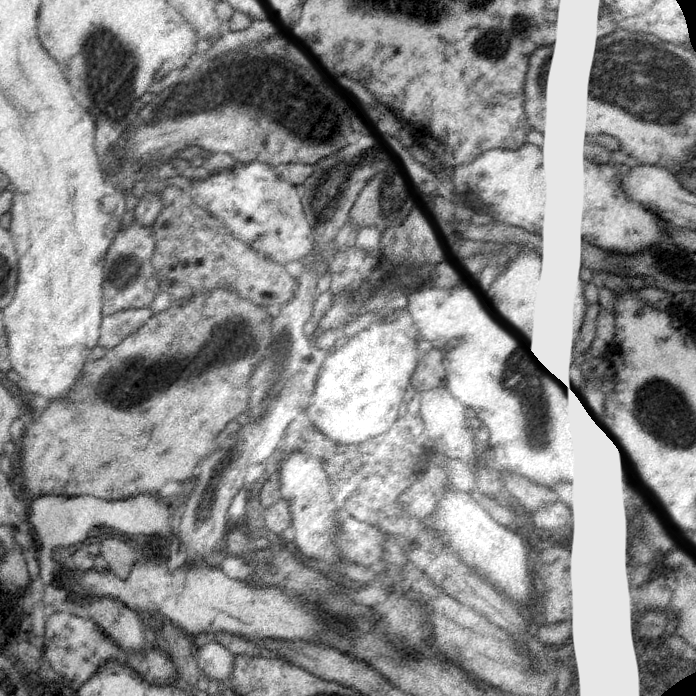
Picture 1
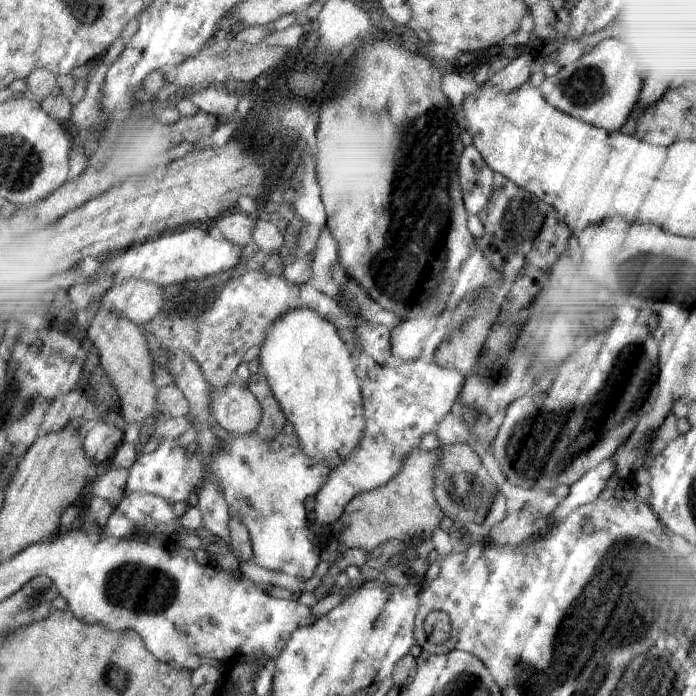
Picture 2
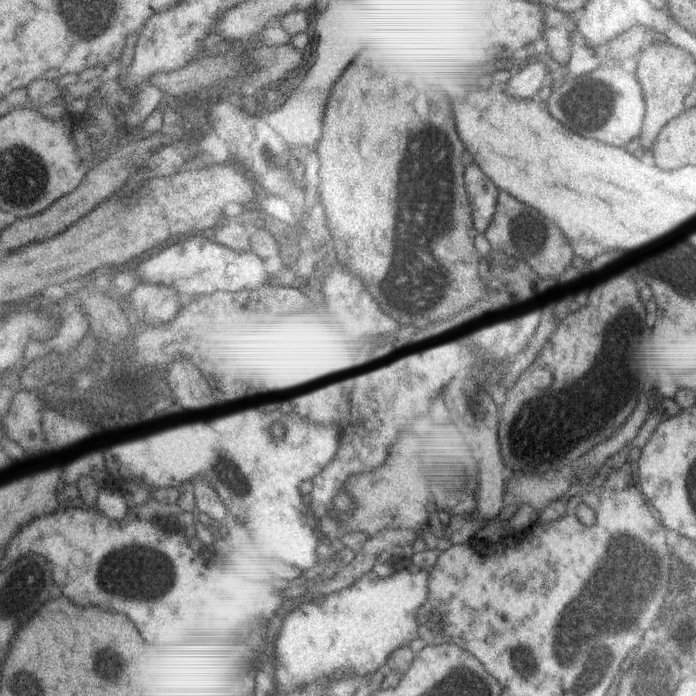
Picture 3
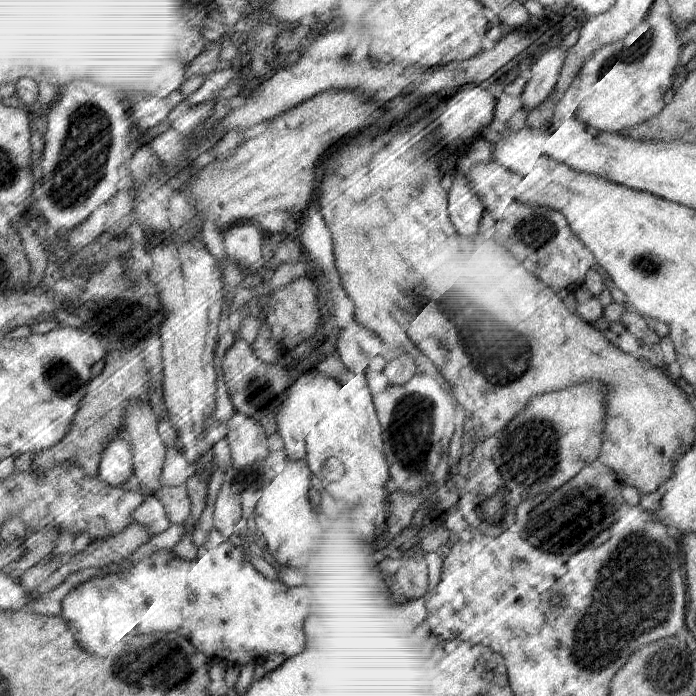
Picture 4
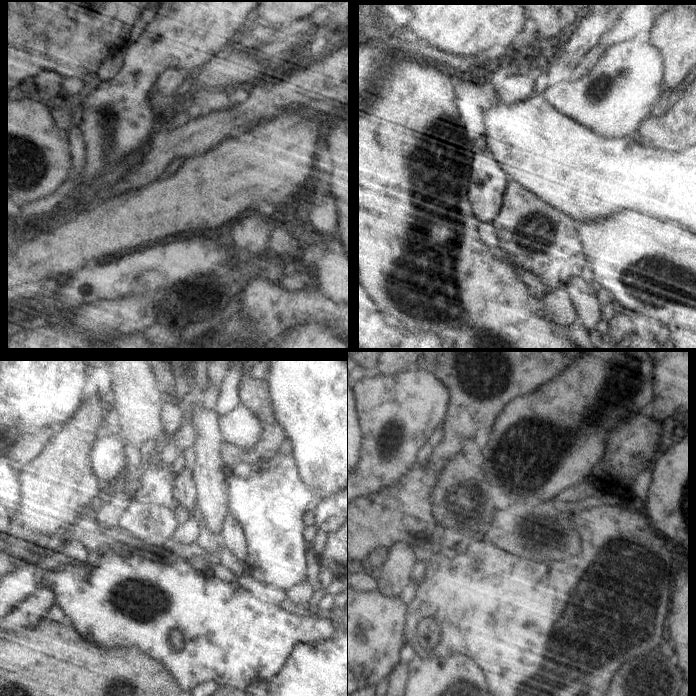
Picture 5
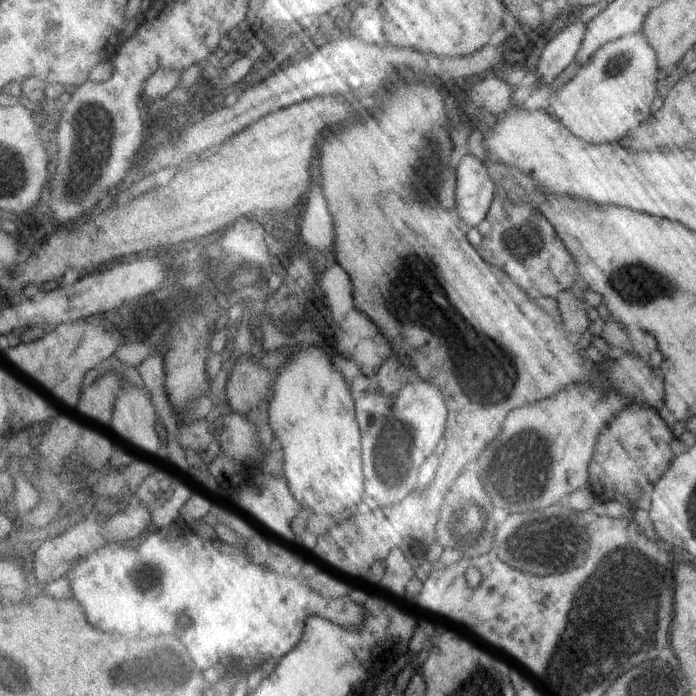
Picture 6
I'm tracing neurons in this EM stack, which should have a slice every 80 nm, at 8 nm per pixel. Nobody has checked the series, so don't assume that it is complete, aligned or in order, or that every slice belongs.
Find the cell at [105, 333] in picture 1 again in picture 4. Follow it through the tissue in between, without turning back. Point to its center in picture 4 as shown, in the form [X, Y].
[467, 209]

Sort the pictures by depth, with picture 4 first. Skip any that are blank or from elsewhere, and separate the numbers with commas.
4, 6, 5, 2, 3, 1

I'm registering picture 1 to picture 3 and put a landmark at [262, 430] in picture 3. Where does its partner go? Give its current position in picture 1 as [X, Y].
[466, 355]

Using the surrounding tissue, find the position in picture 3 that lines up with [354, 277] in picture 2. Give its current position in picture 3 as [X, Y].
[361, 296]

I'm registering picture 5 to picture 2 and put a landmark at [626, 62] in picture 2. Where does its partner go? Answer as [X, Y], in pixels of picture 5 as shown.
[636, 66]

